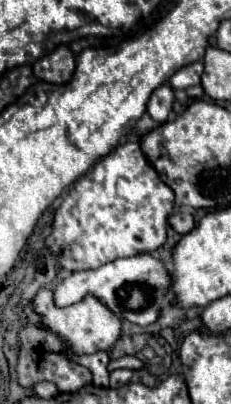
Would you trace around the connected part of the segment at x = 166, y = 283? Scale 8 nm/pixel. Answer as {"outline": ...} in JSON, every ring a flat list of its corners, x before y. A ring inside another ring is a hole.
{"outline":[[136,254,136,256,118,258,114,262,102,264,96,270,74,272,56,284,52,288,52,294,54,294,54,304,58,308,72,306,90,294,100,302,104,302,116,316,146,326,158,318,162,306,166,304,168,290,170,290,170,276,164,264,150,254]]}

